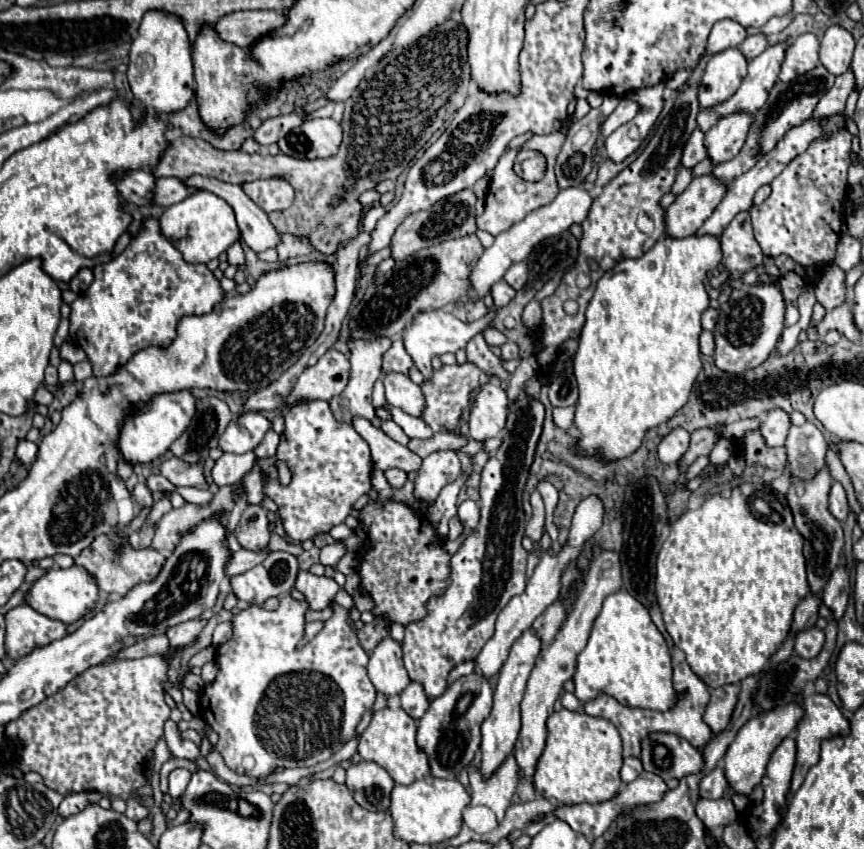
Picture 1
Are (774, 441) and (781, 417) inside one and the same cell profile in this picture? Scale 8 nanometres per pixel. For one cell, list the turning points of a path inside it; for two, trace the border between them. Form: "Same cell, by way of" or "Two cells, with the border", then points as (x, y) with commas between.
Same cell, by way of (780, 429)

